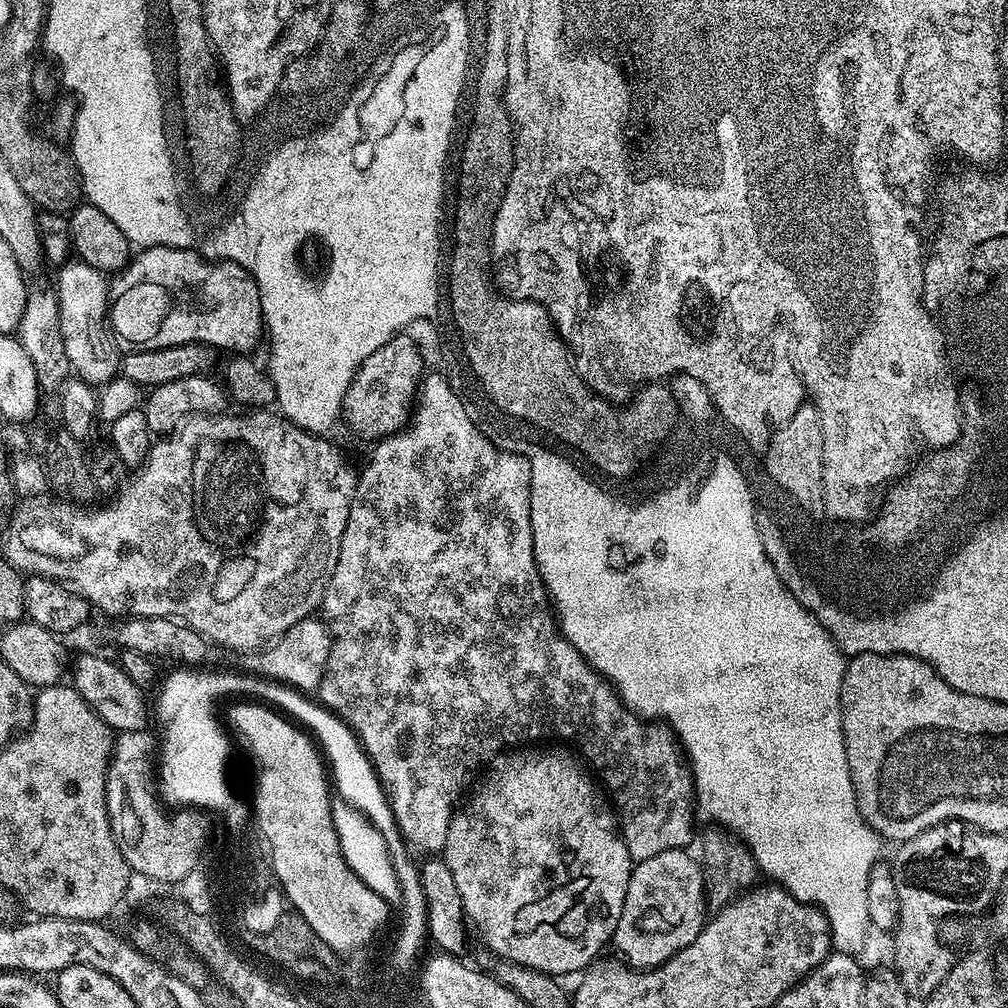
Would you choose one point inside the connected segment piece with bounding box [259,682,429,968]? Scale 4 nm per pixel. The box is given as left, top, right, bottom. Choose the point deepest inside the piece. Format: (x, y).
(356, 781)

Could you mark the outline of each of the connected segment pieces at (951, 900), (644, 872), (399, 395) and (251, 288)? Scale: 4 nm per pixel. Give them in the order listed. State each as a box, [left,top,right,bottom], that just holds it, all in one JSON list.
[[890,820,998,998],[610,848,704,968],[343,337,422,442],[106,246,265,354]]

